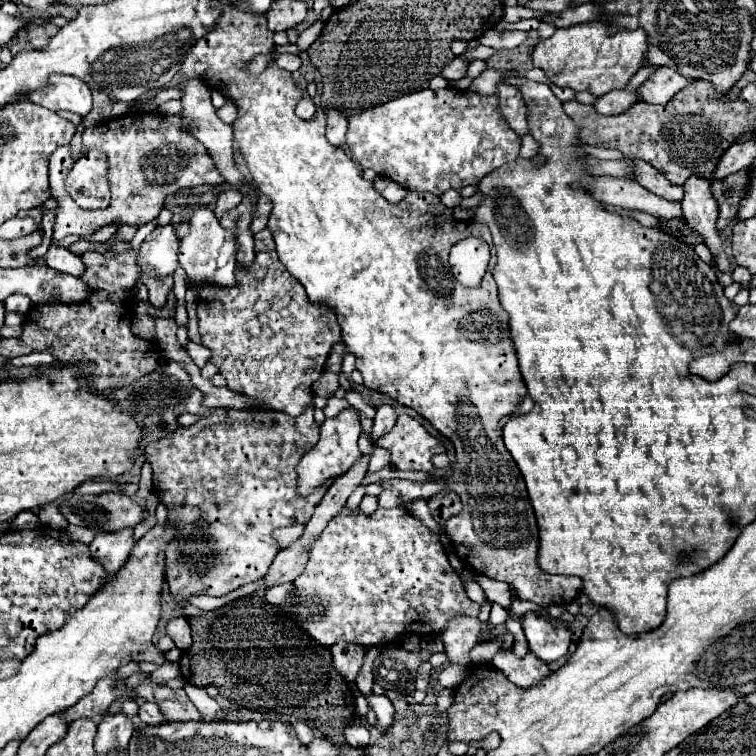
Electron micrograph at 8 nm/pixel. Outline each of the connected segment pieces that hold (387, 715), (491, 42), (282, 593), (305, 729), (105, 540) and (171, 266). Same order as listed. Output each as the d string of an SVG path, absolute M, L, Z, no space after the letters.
M374 693L370 697L366 697L366 699L368 699L369 705L377 716L378 731L382 735L386 735L388 727L394 721L394 705L392 705L392 701L386 695L374 695Z
M488 31L480 37L482 45L488 45L492 49L514 49L520 43L524 43L528 37L526 31L506 31L506 33L498 33L498 31Z
M284 583L284 585L274 585L266 591L266 601L272 605L286 603L290 593L294 593L294 583Z
M294 723L292 729L294 729L294 733L300 737L300 743L302 743L302 745L308 745L308 743L314 739L312 729L310 729L308 725L304 725L304 723Z
M124 529L122 533L100 533L90 543L92 559L104 565L110 575L116 575L126 563L130 551L134 547L132 529Z
M172 225L154 229L138 249L140 275L162 279L174 273L178 265L178 237Z

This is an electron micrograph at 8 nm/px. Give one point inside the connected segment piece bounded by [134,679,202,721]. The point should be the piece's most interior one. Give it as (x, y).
(174, 703)

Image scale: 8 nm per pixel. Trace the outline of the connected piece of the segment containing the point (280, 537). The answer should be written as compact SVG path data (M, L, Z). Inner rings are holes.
M292 525L292 527L282 527L282 529L276 529L274 531L274 537L278 541L278 545L284 549L288 547L292 541L296 541L304 531L304 525Z

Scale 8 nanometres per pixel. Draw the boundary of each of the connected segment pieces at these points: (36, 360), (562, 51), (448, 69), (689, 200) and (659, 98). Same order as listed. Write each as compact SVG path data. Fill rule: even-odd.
M30 353L30 355L22 355L12 359L12 365L28 365L28 367L50 367L54 363L54 357L50 353Z
M590 21L569 28L560 28L550 38L542 39L532 53L534 67L540 67L546 77L558 87L588 91L602 97L614 89L624 89L636 71L644 65L648 41L644 29L622 29L612 33L612 27L602 21ZM596 45L604 45L596 49Z
M456 57L452 63L448 63L440 75L448 81L456 81L456 79L462 79L466 75L466 67L468 67L468 61L464 61L462 57Z
M690 177L684 183L682 211L684 211L686 225L702 237L704 245L710 249L712 255L718 255L722 251L722 239L716 229L718 203L712 197L708 185L710 185L708 179Z
M658 67L656 73L646 83L642 83L642 89L638 89L640 101L652 103L652 105L666 105L680 89L684 89L692 81L696 79L682 77L676 69Z

